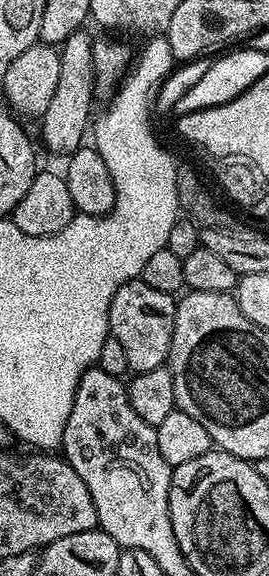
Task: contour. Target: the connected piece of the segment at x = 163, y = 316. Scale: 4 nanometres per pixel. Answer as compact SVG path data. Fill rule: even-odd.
M141 281L126 282L112 297L108 331L124 345L131 372L151 371L167 362L173 337L175 302L171 292L152 289Z

